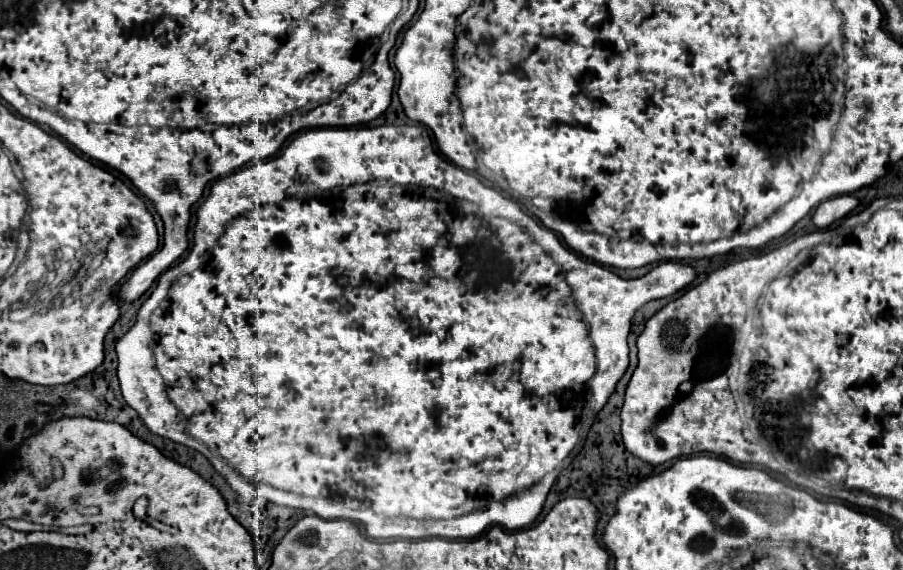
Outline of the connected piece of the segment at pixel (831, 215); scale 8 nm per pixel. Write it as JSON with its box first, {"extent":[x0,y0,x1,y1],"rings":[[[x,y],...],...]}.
{"extent":[812,195,858,229],"rings":[[[840,195],[840,197],[828,199],[828,201],[820,203],[818,209],[814,211],[812,223],[814,223],[818,229],[826,229],[826,227],[830,227],[834,221],[846,217],[856,205],[858,205],[858,199],[852,197],[852,195]]]}

